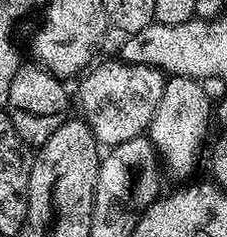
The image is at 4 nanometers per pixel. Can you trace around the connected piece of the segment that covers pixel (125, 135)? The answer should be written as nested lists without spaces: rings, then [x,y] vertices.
[[[117,60],[109,63],[108,66],[98,66],[96,65],[82,79],[84,82],[79,86],[79,102],[83,105],[82,117],[89,124],[100,147],[110,148],[125,140],[133,140],[150,127],[153,116],[157,112],[157,104],[161,104],[165,74],[157,66],[128,66]]]

